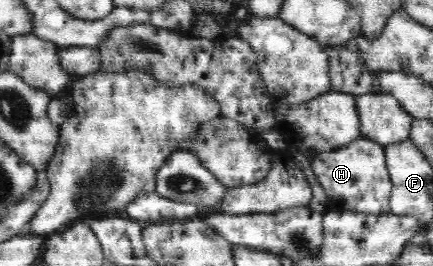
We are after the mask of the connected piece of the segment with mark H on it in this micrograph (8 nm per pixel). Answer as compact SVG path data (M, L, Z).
M357 138L336 150L317 154L311 159L311 168L327 195L330 209L375 215L390 212L392 183L387 171L384 145L369 138Z

